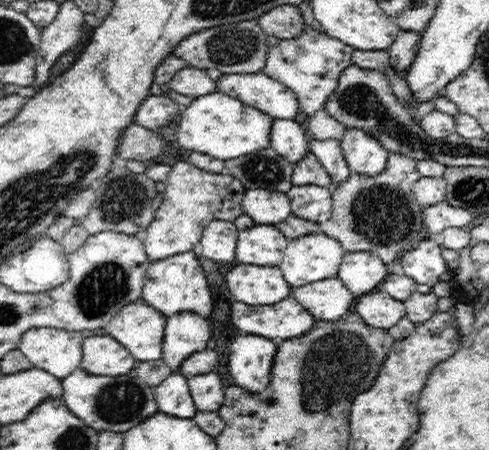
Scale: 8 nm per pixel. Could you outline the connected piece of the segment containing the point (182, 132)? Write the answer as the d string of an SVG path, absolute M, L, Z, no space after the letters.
M213 92L194 98L190 106L181 110L175 137L186 150L207 154L224 161L269 147L273 121L268 114L243 104L235 97Z

